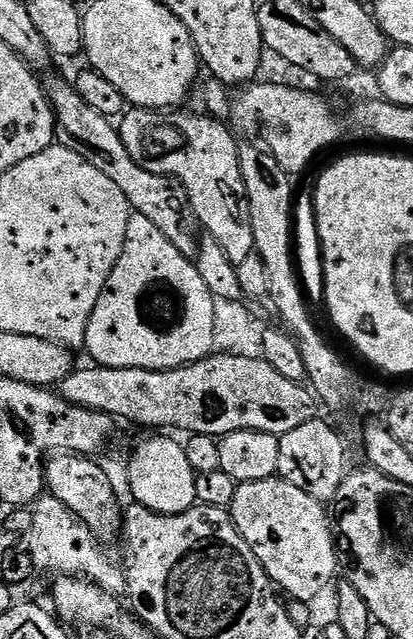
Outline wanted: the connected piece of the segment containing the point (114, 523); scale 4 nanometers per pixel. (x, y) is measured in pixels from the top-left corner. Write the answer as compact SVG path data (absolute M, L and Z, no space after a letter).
M63 453L50 456L45 463L45 488L48 496L54 497L82 521L99 542L109 543L122 536L123 505L117 502L113 481L96 465L94 458L80 453Z

